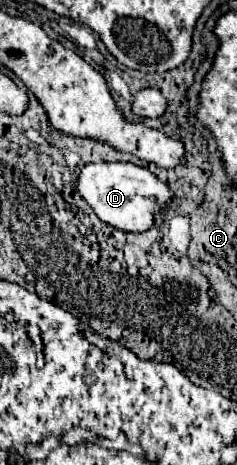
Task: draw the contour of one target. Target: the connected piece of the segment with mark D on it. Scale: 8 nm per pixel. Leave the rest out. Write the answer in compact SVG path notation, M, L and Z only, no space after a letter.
M90 162L82 166L76 180L76 190L102 222L126 232L148 230L154 222L154 214L168 206L172 198L172 190L164 182L160 182L146 168L128 162Z

